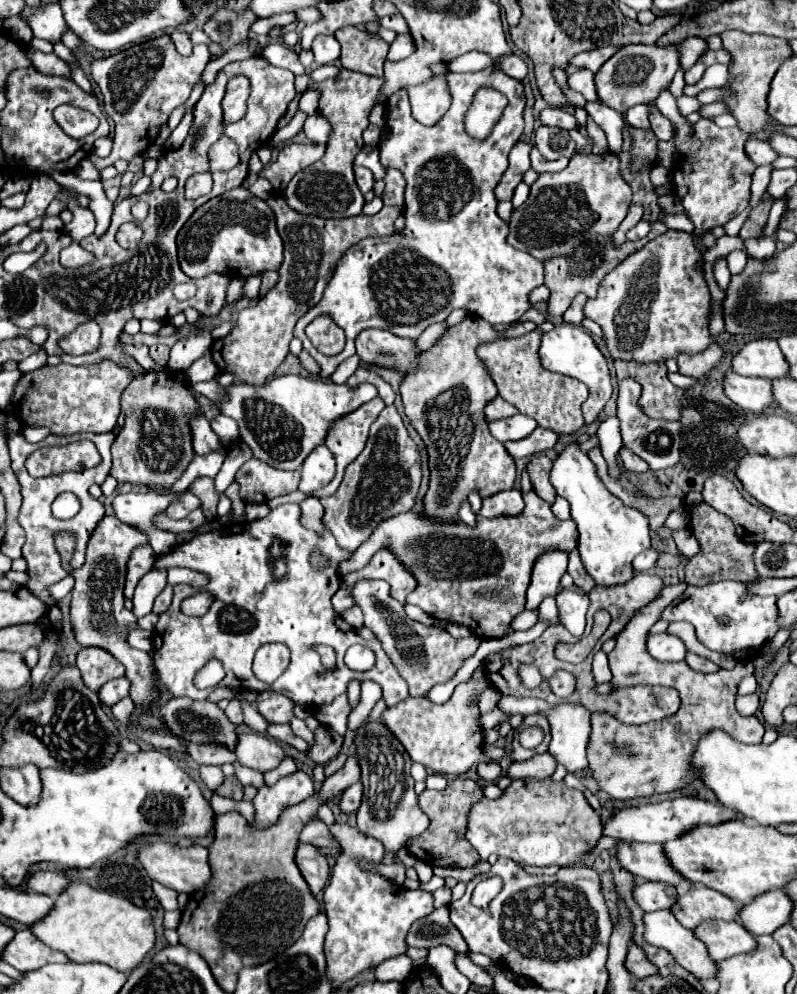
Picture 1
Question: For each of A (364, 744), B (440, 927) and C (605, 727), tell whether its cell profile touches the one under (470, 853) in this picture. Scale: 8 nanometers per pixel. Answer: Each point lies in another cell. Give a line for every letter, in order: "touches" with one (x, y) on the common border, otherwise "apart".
A: touches (427, 818)
B: apart
C: apart

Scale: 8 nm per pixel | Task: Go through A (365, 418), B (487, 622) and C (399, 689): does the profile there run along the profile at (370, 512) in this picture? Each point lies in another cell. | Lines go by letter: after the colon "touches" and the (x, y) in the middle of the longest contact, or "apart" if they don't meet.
A: touches (356, 456)
B: touches (377, 527)
C: touches (336, 542)

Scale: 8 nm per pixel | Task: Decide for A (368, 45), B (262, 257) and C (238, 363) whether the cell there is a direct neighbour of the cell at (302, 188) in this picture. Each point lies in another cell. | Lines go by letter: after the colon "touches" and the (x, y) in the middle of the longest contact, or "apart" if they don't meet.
A: touches (361, 73)
B: apart
C: touches (314, 214)

